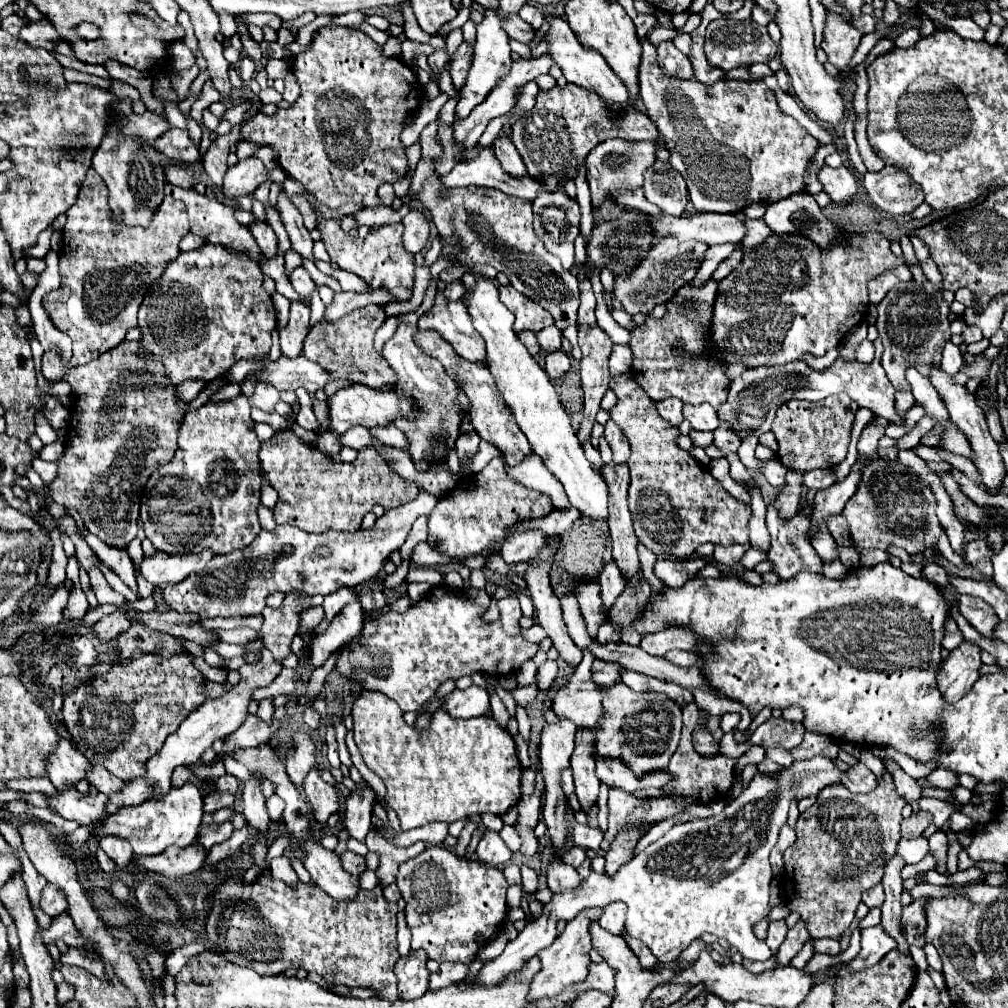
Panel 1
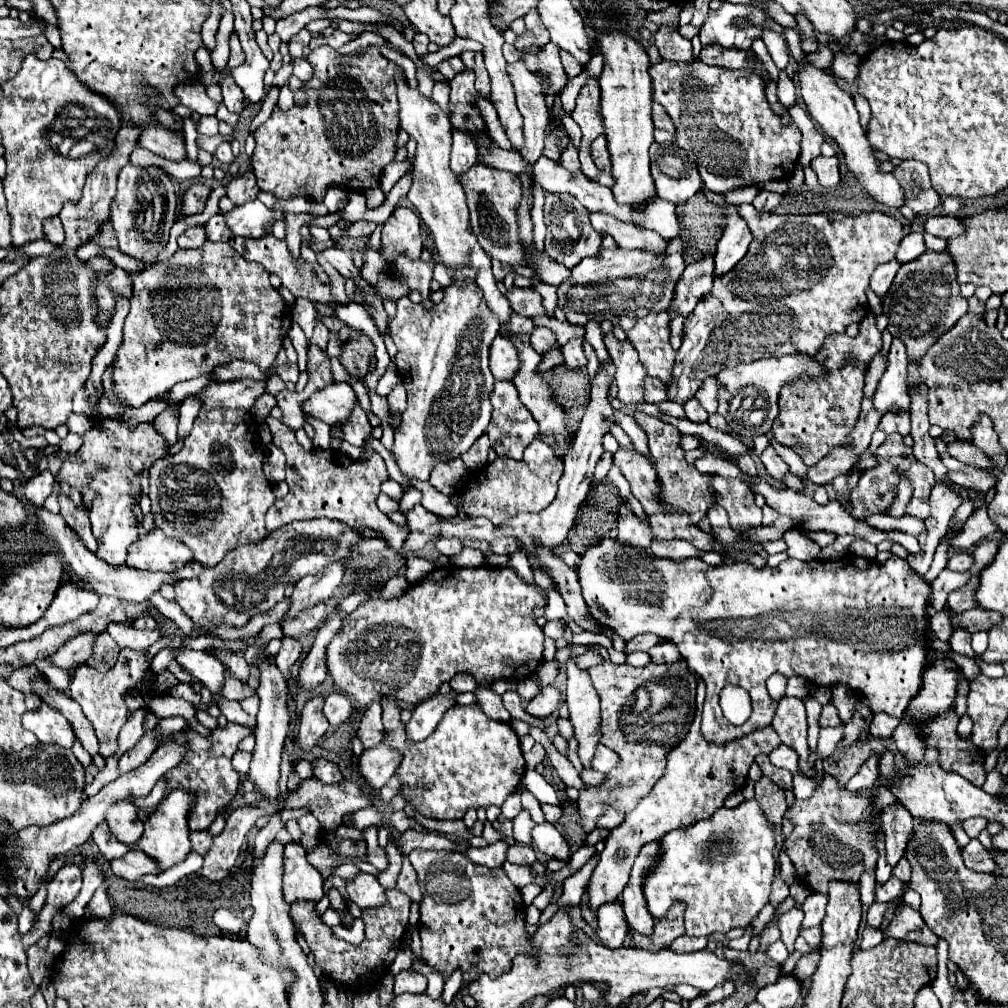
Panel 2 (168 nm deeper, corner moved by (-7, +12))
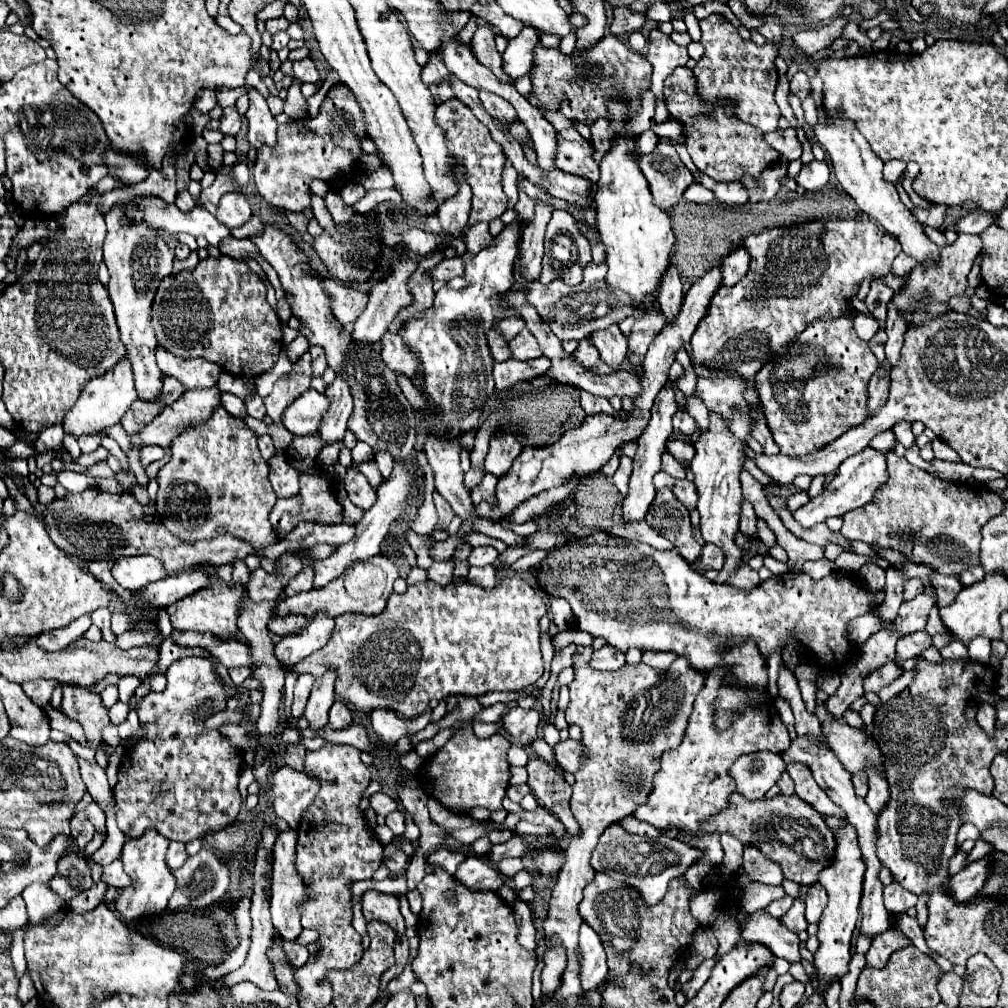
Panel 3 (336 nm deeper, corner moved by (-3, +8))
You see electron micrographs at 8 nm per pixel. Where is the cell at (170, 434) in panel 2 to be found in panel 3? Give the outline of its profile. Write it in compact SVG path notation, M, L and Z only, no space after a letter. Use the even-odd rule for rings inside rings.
M150 445L150 447L144 447L142 449L142 455L140 455L140 461L142 461L142 467L148 467L152 461L158 461L164 457L164 449L160 449L158 445Z

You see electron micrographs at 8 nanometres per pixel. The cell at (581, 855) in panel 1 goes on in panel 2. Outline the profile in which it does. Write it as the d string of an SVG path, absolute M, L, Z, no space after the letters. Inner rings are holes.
M542 823L536 825L530 833L532 837L532 847L540 853L546 853L556 859L570 859L570 849L564 837L558 833L558 829L552 823Z

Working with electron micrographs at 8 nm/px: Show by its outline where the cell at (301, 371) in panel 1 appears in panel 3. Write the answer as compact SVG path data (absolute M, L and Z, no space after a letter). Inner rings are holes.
M156 349L156 361L164 375L176 377L186 389L206 389L218 383L224 373L220 365L206 359L180 359L164 349Z

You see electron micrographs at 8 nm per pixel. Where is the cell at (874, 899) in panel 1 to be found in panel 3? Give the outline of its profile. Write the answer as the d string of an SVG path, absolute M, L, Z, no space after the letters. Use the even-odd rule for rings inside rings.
M892 881L890 885L884 887L884 905L888 911L906 911L910 907L914 907L918 901L918 897L906 889L902 889L902 885L898 885L898 881Z

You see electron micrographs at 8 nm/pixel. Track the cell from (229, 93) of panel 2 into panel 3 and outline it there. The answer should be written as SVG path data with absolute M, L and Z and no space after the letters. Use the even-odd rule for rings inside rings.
M224 107L222 117L220 117L220 131L236 135L238 129L240 129L240 125L242 125L242 117L236 111L236 107Z

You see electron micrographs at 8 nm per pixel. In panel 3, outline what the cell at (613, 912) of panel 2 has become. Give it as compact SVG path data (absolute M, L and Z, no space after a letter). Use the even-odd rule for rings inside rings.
M582 923L580 927L580 967L584 991L598 987L608 975L606 949L598 933L588 923Z

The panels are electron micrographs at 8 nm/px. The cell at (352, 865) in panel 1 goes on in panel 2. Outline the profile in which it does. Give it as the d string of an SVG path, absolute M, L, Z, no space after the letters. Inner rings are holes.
M368 827L364 833L366 833L366 843L368 843L368 863L372 863L374 867L378 867L380 871L386 871L388 869L388 859L386 859L386 851L378 845L376 841L376 835L372 833L374 827Z

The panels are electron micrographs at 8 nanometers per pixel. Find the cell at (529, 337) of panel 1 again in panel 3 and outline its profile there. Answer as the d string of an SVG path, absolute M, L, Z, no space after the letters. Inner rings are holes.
M492 329L492 333L488 333L488 345L492 349L494 361L504 361L504 359L508 359L512 355L510 341L504 339L504 335L498 329Z

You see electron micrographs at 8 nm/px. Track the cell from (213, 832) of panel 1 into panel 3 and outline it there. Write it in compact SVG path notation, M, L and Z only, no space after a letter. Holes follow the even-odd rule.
M170 841L170 849L168 849L168 867L170 867L172 871L176 871L186 859L188 859L186 845L180 843L180 841Z

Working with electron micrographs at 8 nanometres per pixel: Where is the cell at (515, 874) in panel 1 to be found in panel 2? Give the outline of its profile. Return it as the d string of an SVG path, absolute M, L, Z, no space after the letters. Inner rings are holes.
M506 863L502 869L506 871L508 879L514 883L516 889L522 889L522 887L526 887L528 883L532 883L532 871L530 871L528 867L524 867L524 865L512 865L512 863Z

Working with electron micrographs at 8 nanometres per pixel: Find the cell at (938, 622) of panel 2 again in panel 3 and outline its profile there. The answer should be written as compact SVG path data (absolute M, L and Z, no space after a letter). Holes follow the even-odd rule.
M926 631L910 633L910 635L898 639L898 643L896 643L896 657L898 657L898 661L906 661L910 657L920 655L930 645L932 645L932 637Z

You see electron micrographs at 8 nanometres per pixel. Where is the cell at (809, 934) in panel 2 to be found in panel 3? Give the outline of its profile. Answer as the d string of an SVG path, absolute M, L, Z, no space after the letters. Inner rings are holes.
M764 909L748 915L742 937L744 937L744 941L762 943L776 957L784 957L790 963L800 961L800 953L798 953L800 939L798 939L798 935L780 927L780 925L776 927L776 919L770 917Z

